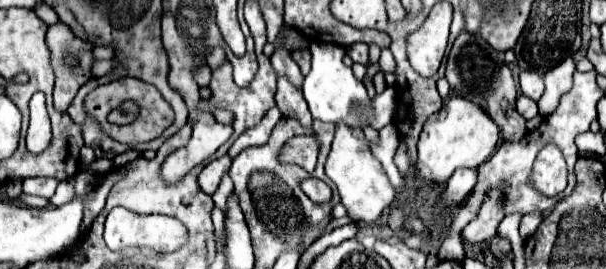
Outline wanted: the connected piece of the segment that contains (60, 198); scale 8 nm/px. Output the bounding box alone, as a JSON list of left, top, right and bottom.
[50,178,74,207]

